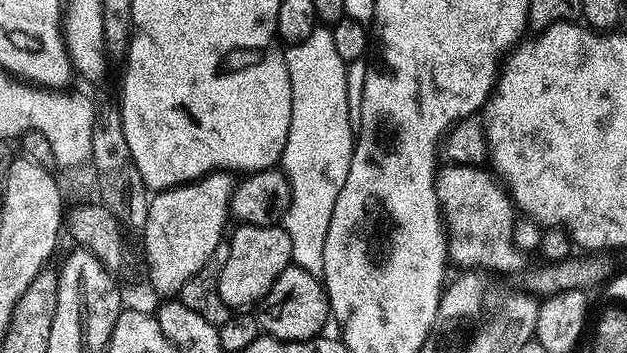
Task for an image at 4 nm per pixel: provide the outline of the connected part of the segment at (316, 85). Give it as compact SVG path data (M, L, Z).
M320 26L302 42L285 49L289 83L292 84L292 124L288 124L288 140L284 144L280 169L290 185L290 203L281 225L292 240L293 265L304 268L309 274L321 275L324 268L324 240L328 240L328 224L332 224L332 208L336 208L336 196L348 180L348 168L352 164L356 130L349 123L347 100L348 64L340 58L331 29Z

